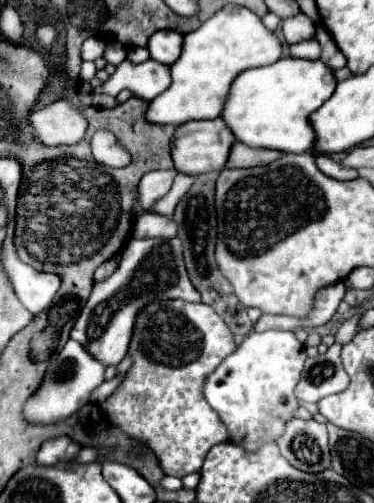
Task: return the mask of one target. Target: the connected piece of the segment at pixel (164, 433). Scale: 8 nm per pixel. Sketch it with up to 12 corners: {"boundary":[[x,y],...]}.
{"boundary":[[149,304],[101,410],[199,472],[229,440],[201,384],[235,348],[211,306]]}

